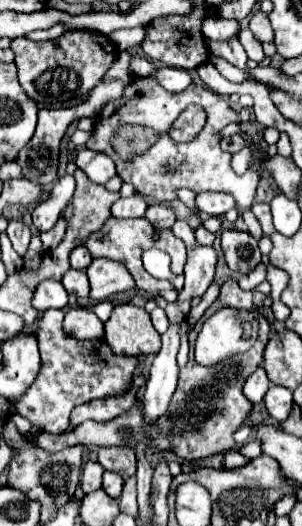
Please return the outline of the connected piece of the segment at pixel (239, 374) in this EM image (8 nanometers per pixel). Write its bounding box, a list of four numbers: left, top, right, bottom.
[150,280,270,460]

